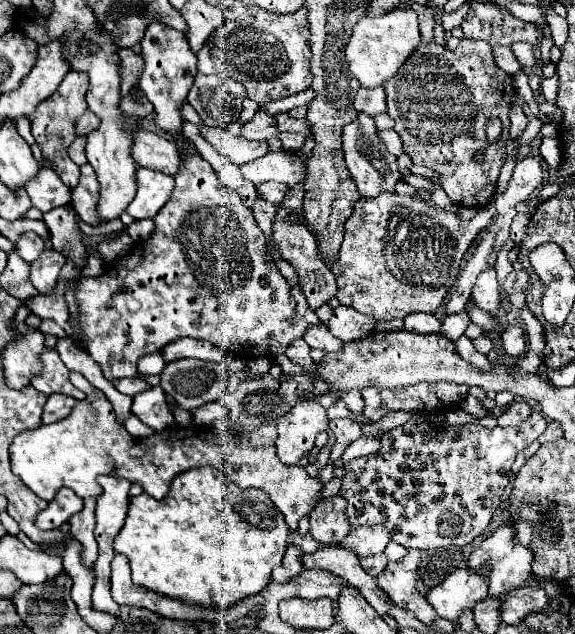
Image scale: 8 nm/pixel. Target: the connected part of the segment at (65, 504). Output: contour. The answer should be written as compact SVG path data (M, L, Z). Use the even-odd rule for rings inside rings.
M61 488L55 496L55 500L49 502L49 506L39 512L39 516L35 518L35 524L41 530L51 530L51 528L59 528L61 524L65 524L69 520L69 516L73 516L75 512L79 512L83 508L83 500L73 494L67 488Z

